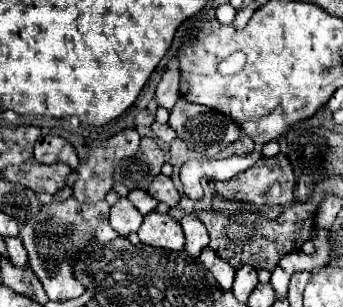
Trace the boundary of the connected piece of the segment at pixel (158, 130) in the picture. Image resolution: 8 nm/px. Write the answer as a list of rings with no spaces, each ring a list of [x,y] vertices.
[[[154,122],[154,124],[152,124],[152,132],[158,136],[158,140],[168,142],[168,144],[176,138],[176,132],[172,132],[172,128],[170,128],[168,124],[158,124],[158,122]]]

